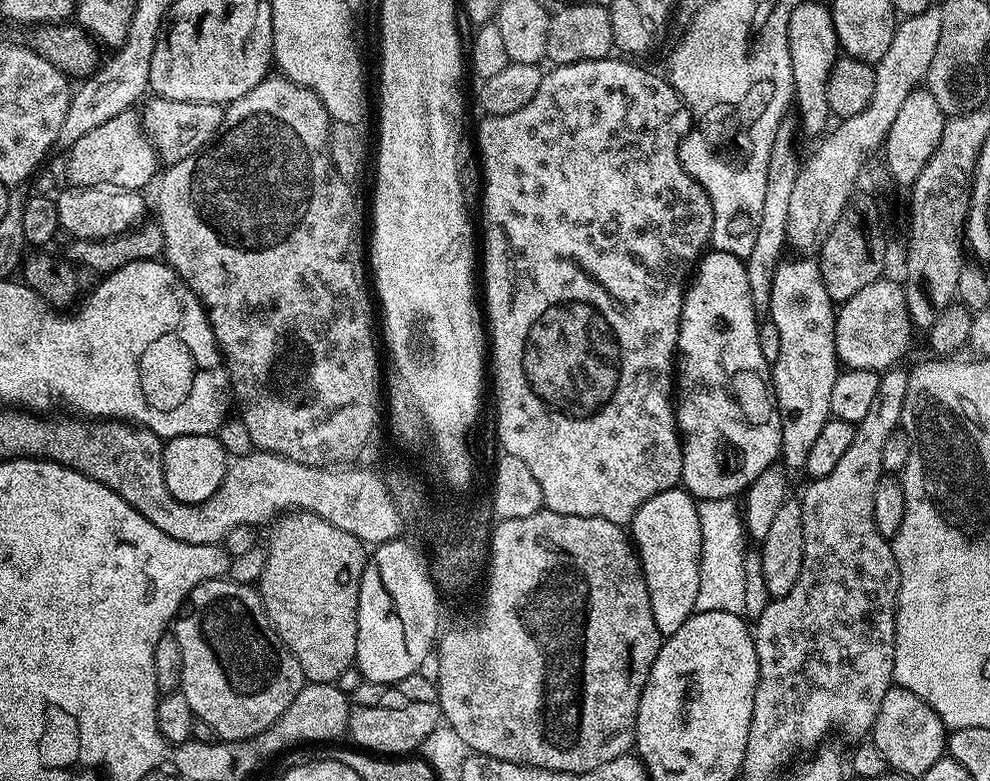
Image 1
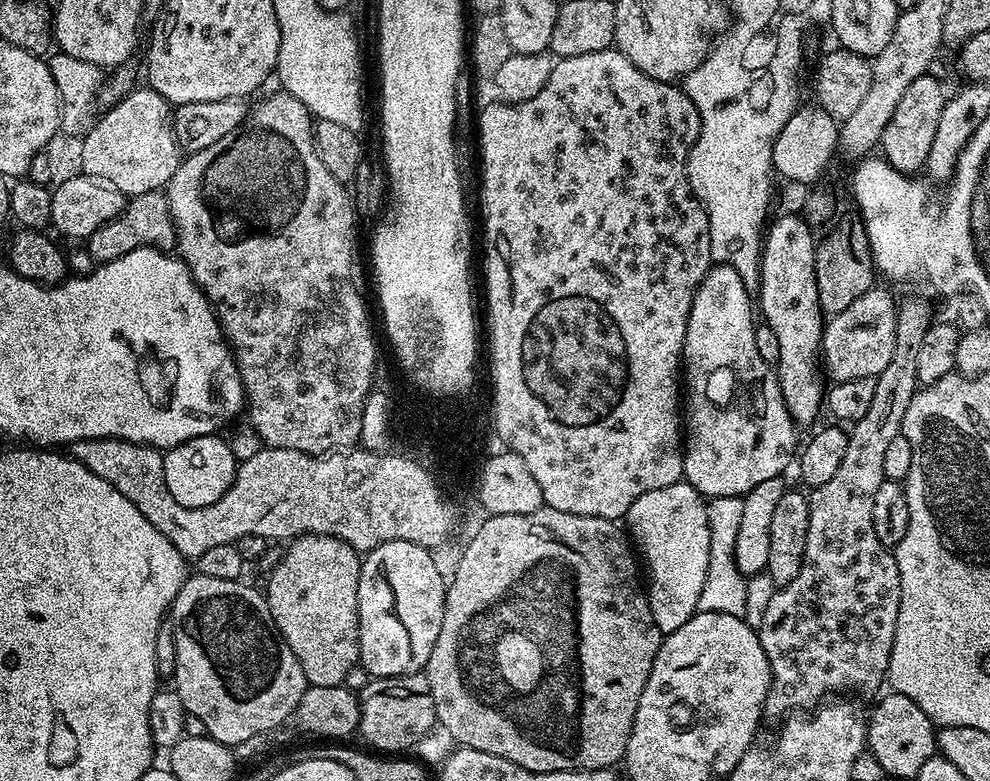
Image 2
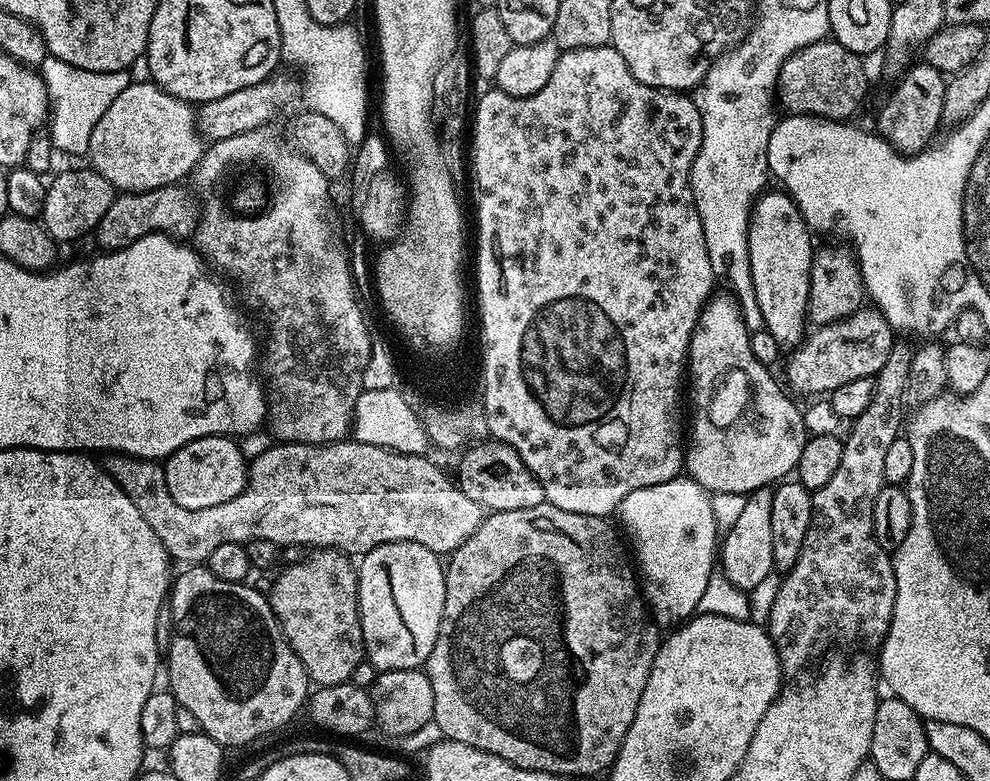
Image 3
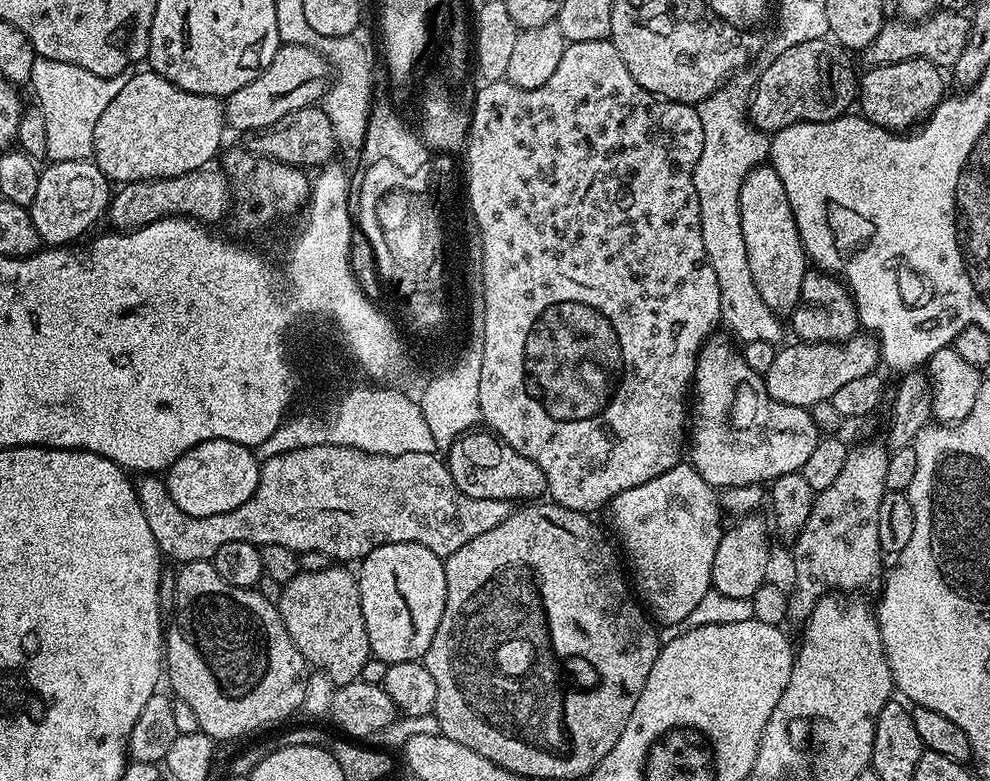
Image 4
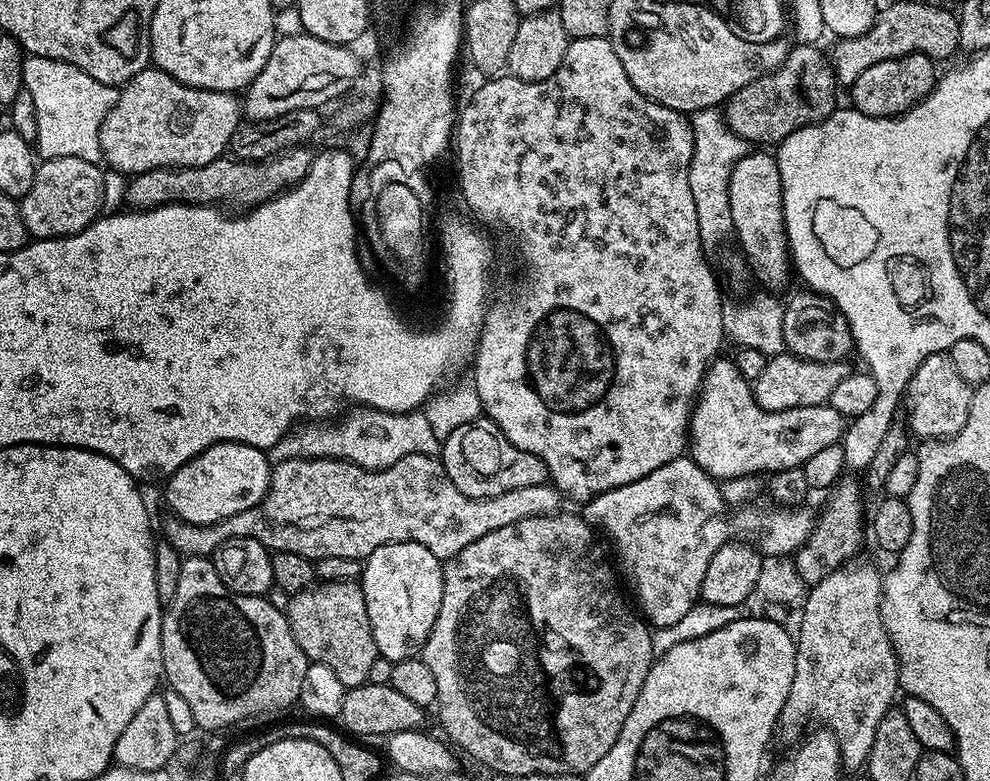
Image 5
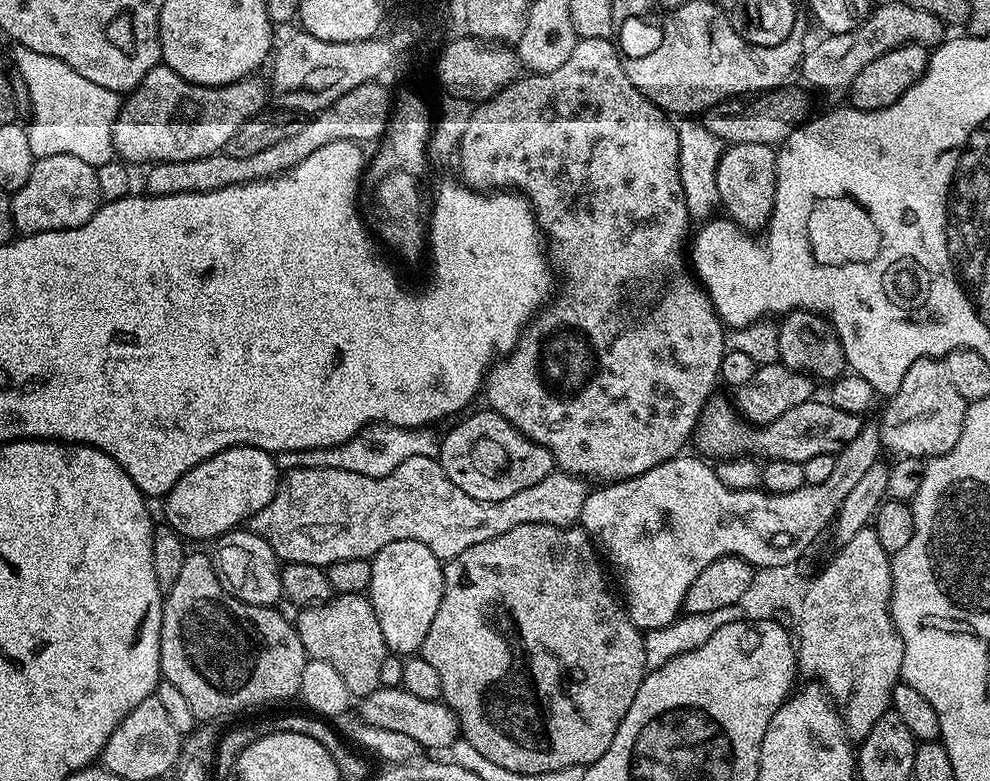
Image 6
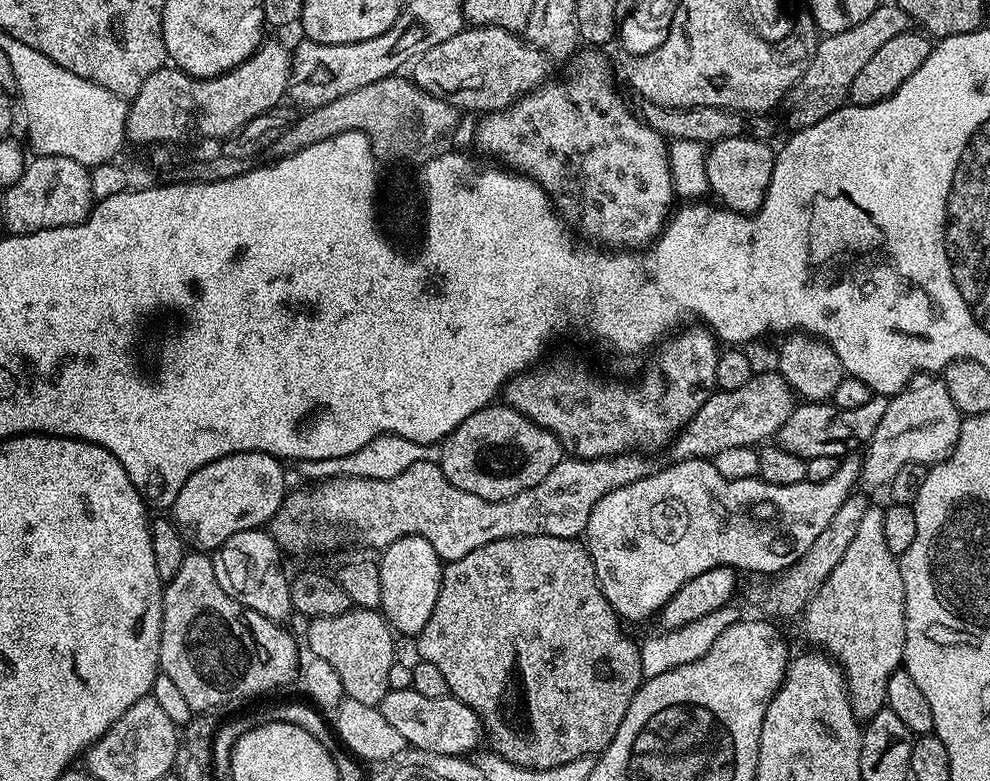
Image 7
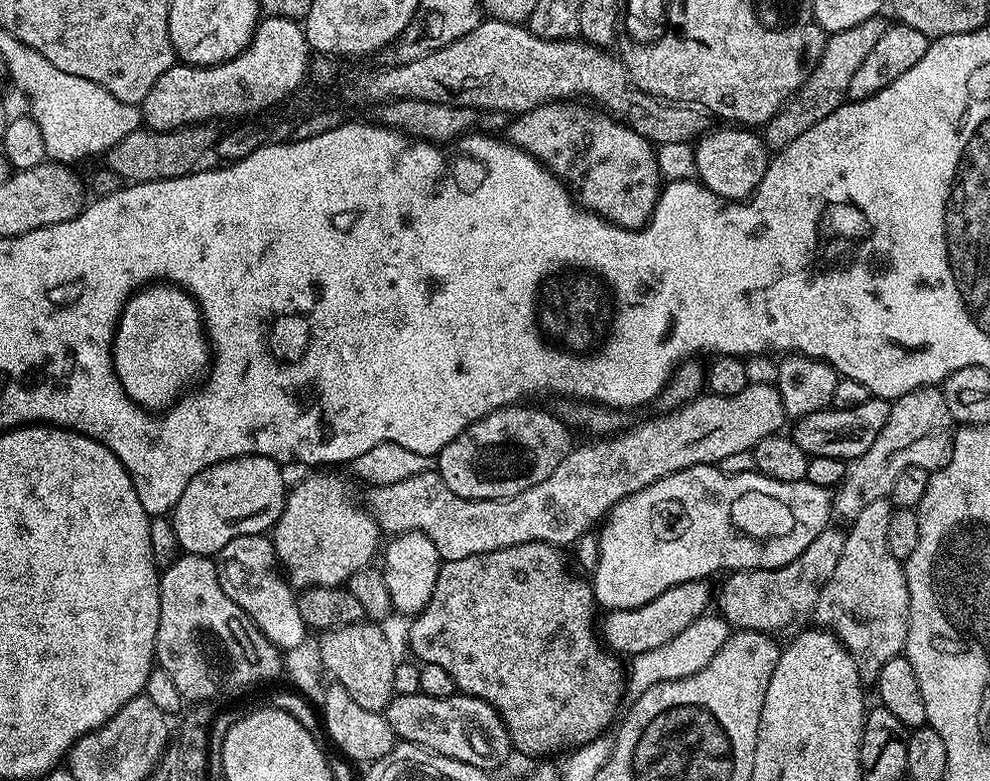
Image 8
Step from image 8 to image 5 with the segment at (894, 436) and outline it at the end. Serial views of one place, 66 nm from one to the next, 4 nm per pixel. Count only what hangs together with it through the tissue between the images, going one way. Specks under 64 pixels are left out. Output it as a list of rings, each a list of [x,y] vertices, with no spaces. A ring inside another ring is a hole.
[[[935,352],[927,356],[918,366],[918,370],[908,383],[906,408],[908,404],[908,424],[913,437],[921,436],[921,441],[947,440],[949,436],[958,434],[962,426],[966,426],[966,418],[972,405],[973,385],[967,384],[958,370],[954,370],[954,362],[950,362],[947,352]]]

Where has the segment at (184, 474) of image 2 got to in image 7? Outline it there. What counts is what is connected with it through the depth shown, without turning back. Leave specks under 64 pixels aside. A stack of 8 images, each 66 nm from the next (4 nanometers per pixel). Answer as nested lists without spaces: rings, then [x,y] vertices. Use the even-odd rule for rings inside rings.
[[[236,452],[190,474],[170,509],[170,519],[185,545],[192,550],[215,550],[226,538],[234,538],[234,534],[251,528],[263,529],[286,495],[284,472],[280,468],[281,461],[270,454]]]

